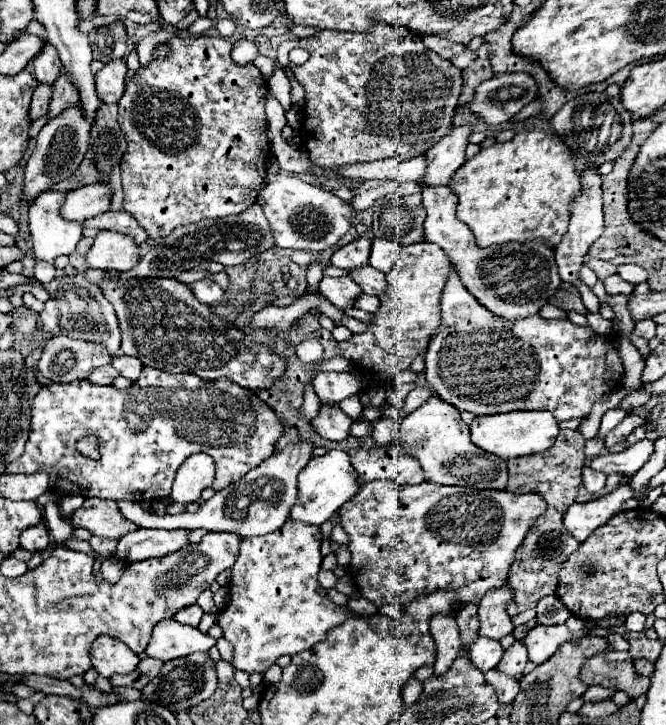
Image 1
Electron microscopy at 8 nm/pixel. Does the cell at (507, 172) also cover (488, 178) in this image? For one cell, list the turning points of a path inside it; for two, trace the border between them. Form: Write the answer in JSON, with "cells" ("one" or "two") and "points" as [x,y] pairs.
{"cells":"one","points":[[495,174]]}

